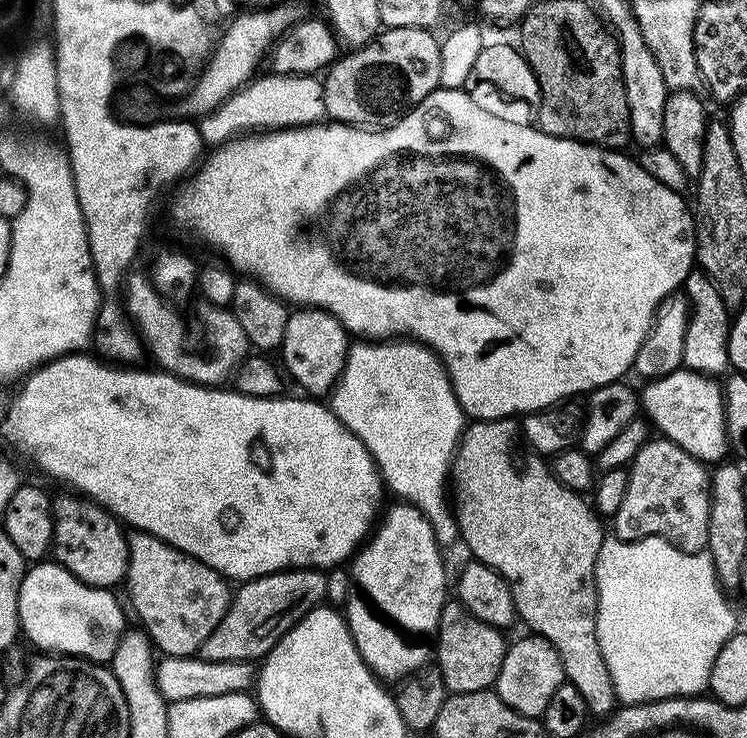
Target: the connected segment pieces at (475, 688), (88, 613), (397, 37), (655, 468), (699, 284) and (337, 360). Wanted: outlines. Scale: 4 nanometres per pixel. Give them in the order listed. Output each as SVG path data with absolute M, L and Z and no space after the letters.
M445 603L440 615L440 631L436 638L434 656L449 693L486 692L495 685L498 670L502 670L502 658L509 645L504 636L501 629L474 618L474 614L466 611L463 604Z
M36 562L25 571L18 594L18 612L20 614L20 632L28 635L34 647L44 654L61 656L80 656L84 660L93 660L96 664L107 665L114 651L112 636L112 607L116 600L106 588L92 588L70 574L62 564L55 562Z
M384 28L368 44L344 54L348 56L341 55L333 60L322 76L325 117L337 124L364 126L369 123L367 120L371 116L380 116L383 112L399 113L422 102L433 90L440 87L442 74L440 40L432 35L426 28Z
M649 438L638 450L627 469L628 485L610 528L618 540L645 540L651 536L670 542L683 552L703 552L708 547L710 510L708 509L709 469L682 446L663 438Z
M699 270L689 272L682 285L682 292L688 302L686 346L682 346L683 367L689 368L692 372L701 372L704 376L723 377L730 368L728 359L730 309L722 302L718 286L714 286L714 282L705 272Z
M300 306L289 311L286 334L278 352L279 355L284 355L283 371L288 371L308 391L305 393L309 397L324 398L340 380L349 347L350 334L341 326L336 316L331 316L323 308Z

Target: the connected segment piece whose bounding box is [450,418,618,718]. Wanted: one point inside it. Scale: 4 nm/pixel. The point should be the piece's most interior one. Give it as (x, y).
(515, 517)

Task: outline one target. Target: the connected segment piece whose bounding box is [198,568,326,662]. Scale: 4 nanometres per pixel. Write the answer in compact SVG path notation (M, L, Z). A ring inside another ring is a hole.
M289 568L287 572L275 572L259 576L253 580L243 581L235 589L232 603L229 604L222 622L206 638L198 653L201 660L226 662L227 660L242 660L245 662L260 662L268 655L268 651L278 643L290 629L297 624L313 608L319 608L325 603L326 575L318 568Z

